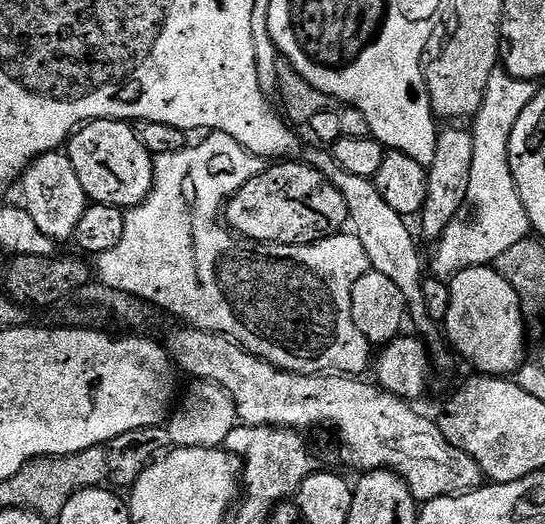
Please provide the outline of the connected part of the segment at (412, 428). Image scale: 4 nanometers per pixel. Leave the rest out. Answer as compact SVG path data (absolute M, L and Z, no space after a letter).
M190 325L175 331L171 335L169 350L172 360L180 372L188 371L195 381L216 383L229 397L233 397L233 405L239 414L239 423L249 427L332 427L339 434L347 455L360 472L396 471L409 485L413 497L420 504L440 499L446 495L464 495L466 491L474 491L484 482L483 470L469 457L469 453L461 453L441 433L438 422L426 419L414 411L412 404L404 399L383 390L378 385L370 387L359 377L342 373L324 373L321 375L298 375L292 371L283 371L249 354L240 343L228 339L213 331L201 331Z

